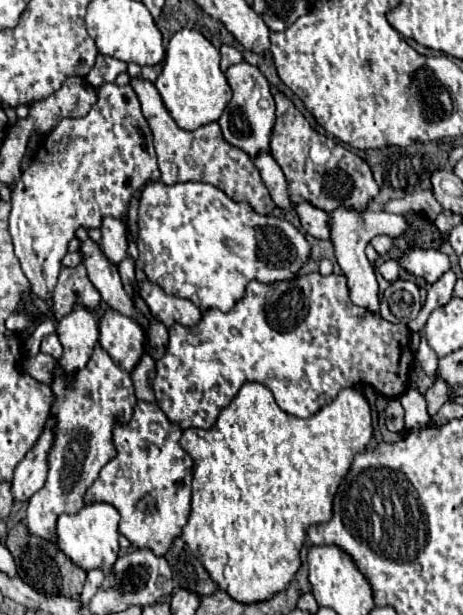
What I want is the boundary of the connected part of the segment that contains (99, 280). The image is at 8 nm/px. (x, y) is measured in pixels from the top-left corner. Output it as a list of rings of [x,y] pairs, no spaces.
[[[79,228],[75,235],[81,241],[81,255],[83,255],[83,265],[87,269],[87,275],[93,283],[93,287],[101,293],[101,299],[115,311],[133,317],[137,323],[147,327],[147,319],[141,315],[141,311],[137,307],[133,307],[131,299],[127,297],[127,293],[123,291],[121,285],[121,277],[119,271],[113,263],[109,263],[109,259],[105,259],[103,249],[99,243],[95,243],[86,229]]]

